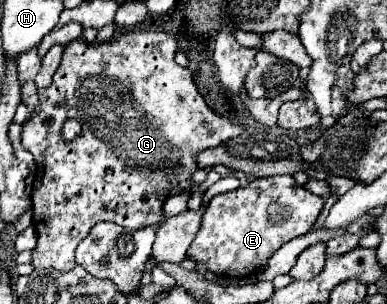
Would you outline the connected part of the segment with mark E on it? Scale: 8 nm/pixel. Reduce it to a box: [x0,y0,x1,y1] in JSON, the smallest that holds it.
[187,176,325,276]

